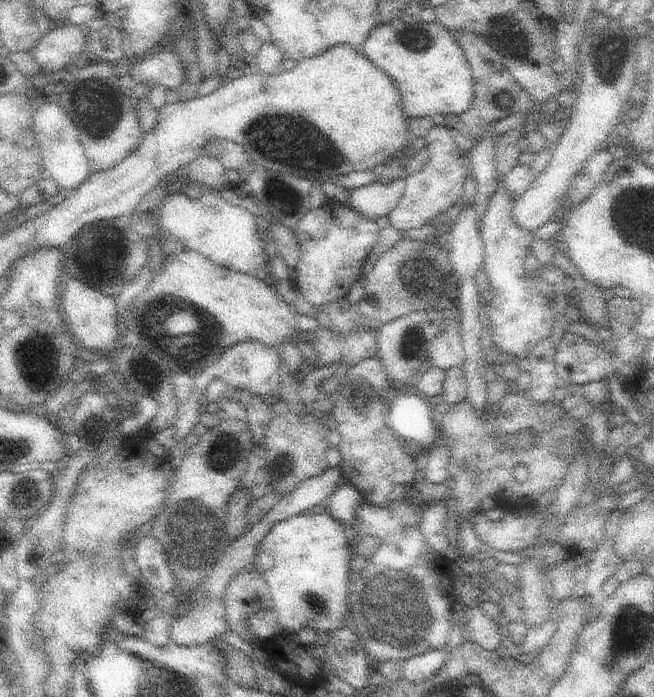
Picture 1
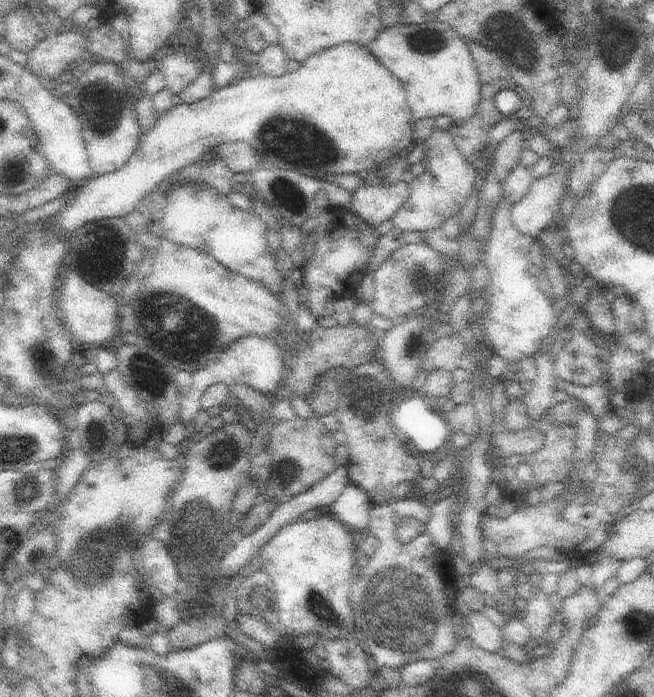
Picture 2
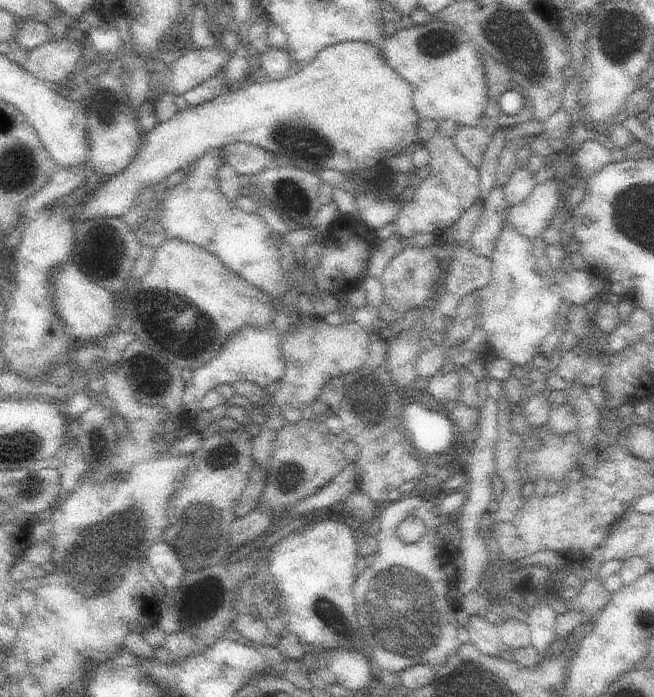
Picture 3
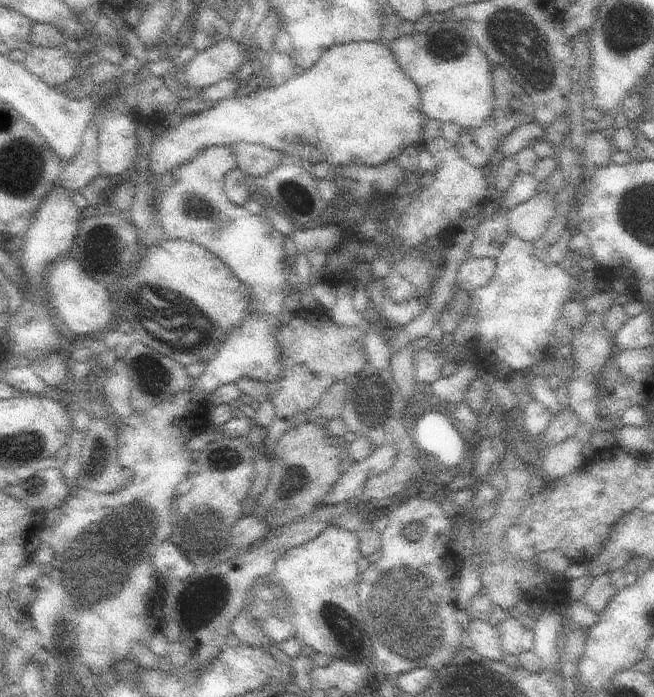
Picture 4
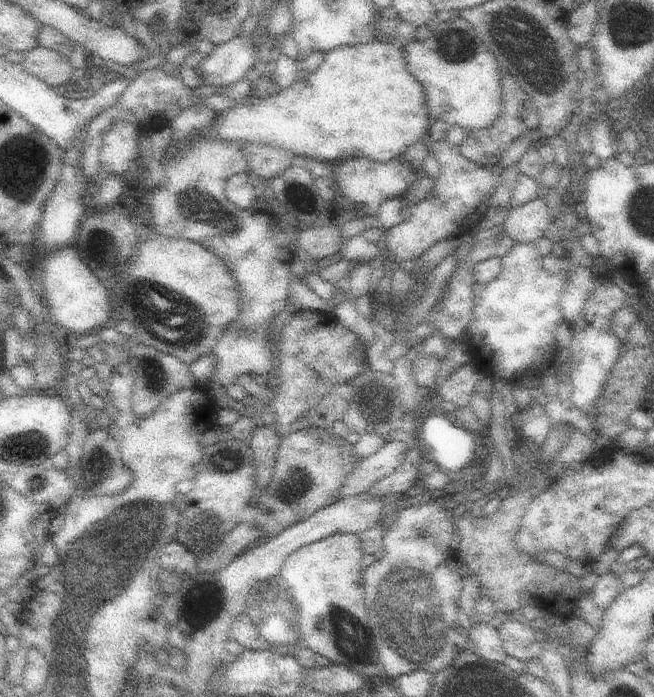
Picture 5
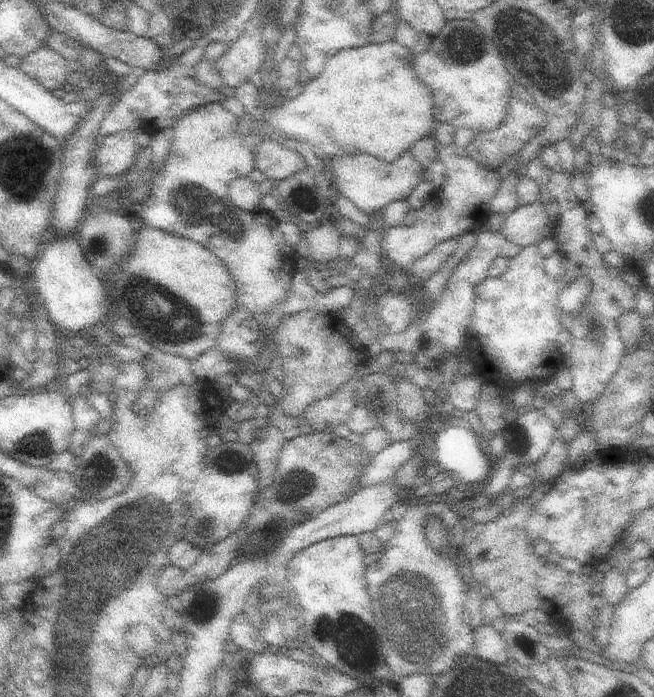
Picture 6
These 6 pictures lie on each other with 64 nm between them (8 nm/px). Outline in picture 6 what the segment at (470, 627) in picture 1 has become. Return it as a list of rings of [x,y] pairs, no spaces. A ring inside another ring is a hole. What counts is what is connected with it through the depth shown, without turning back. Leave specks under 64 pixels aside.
[[[481,626],[477,630],[473,630],[475,634],[475,648],[473,648],[473,656],[487,660],[491,664],[507,664],[507,660],[511,660],[511,656],[507,654],[503,636],[499,632],[495,632],[489,626]]]

